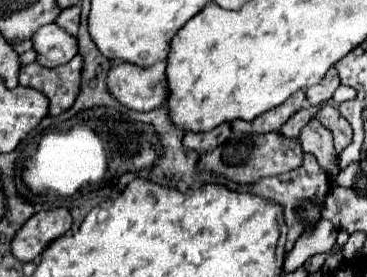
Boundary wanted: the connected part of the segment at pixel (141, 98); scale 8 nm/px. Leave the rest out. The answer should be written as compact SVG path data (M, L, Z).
M166 61L150 67L132 63L116 63L108 73L110 93L128 109L150 111L168 101Z

